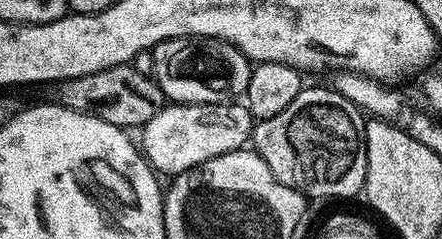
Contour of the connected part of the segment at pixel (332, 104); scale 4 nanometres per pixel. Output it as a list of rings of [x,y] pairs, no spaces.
[[[305,86],[303,91],[278,113],[269,119],[261,119],[253,126],[250,136],[251,146],[257,155],[270,165],[270,173],[282,181],[282,185],[290,185],[301,195],[312,199],[348,199],[351,195],[360,195],[366,181],[366,137],[364,125],[366,119],[361,111],[342,93],[332,90],[331,86]]]

